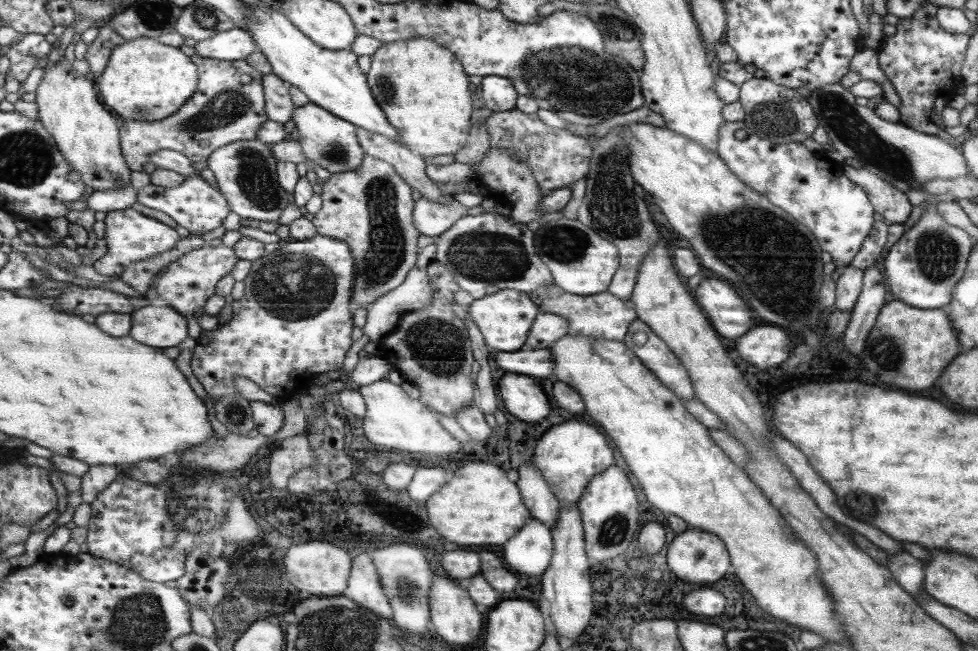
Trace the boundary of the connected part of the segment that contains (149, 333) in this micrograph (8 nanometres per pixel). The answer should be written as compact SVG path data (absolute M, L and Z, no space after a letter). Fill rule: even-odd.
M151 306L132 312L131 336L141 344L151 344L155 348L179 346L187 336L187 318L173 306Z

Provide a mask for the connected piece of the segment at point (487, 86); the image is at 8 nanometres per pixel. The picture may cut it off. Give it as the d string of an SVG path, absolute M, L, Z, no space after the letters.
M485 76L480 86L480 97L483 99L483 104L492 112L503 112L516 106L518 94L507 79Z

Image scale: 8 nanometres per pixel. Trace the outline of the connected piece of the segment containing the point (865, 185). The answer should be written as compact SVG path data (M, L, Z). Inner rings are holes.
M845 165L843 172L851 181L859 185L859 188L867 192L871 204L874 204L875 212L883 216L885 223L904 223L907 220L911 205L905 193L899 192L866 168Z

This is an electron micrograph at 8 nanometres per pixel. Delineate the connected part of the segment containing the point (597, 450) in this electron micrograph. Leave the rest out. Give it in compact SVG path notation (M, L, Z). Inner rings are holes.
M565 420L557 426L551 426L539 438L531 462L541 471L543 480L559 502L558 506L569 506L576 504L595 475L599 475L613 464L613 456L605 436L597 428L579 420Z

